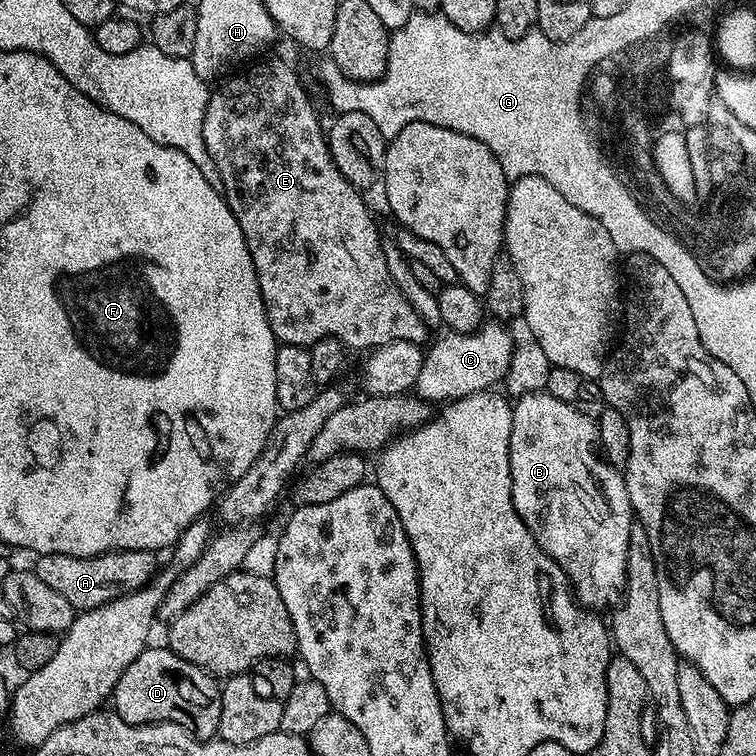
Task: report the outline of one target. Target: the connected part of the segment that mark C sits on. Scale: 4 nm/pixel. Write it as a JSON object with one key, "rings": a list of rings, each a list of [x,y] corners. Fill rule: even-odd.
{"rings":[[[485,322],[475,332],[445,331],[443,335],[436,341],[433,339],[424,352],[422,370],[418,370],[414,389],[421,400],[447,402],[475,392],[487,392],[507,377],[512,357],[512,334],[503,323]]]}

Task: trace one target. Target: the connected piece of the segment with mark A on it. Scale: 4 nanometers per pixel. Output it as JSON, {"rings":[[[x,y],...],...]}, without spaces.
{"rings":[[[113,550],[97,556],[71,556],[70,554],[46,554],[35,557],[34,569],[47,586],[70,602],[80,612],[114,602],[131,592],[137,592],[157,575],[157,553],[146,550]]]}

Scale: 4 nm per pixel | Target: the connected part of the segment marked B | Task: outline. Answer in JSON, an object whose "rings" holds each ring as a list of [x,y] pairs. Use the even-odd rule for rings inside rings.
{"rings":[[[543,390],[521,396],[512,404],[510,426],[510,478],[514,510],[526,522],[534,542],[568,575],[572,591],[589,610],[611,609],[621,603],[626,578],[626,546],[634,513],[626,494],[626,482],[619,467],[612,467],[598,451],[597,421],[578,414],[574,406],[558,402]]]}

